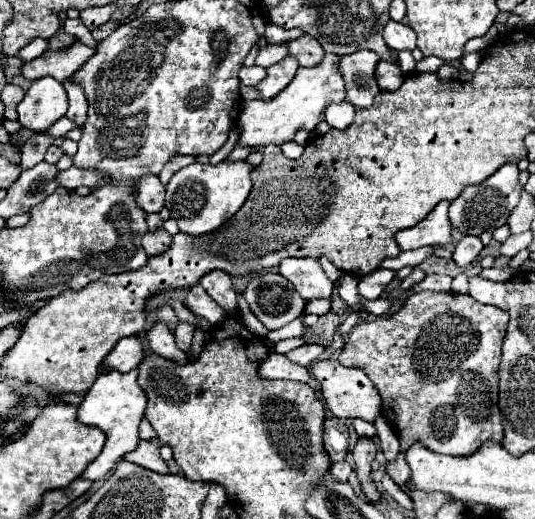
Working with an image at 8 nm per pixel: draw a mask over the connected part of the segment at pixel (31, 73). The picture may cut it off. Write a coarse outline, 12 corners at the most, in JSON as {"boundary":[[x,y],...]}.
{"boundary":[[75,41],[23,63],[29,81],[69,79],[97,49]]}

